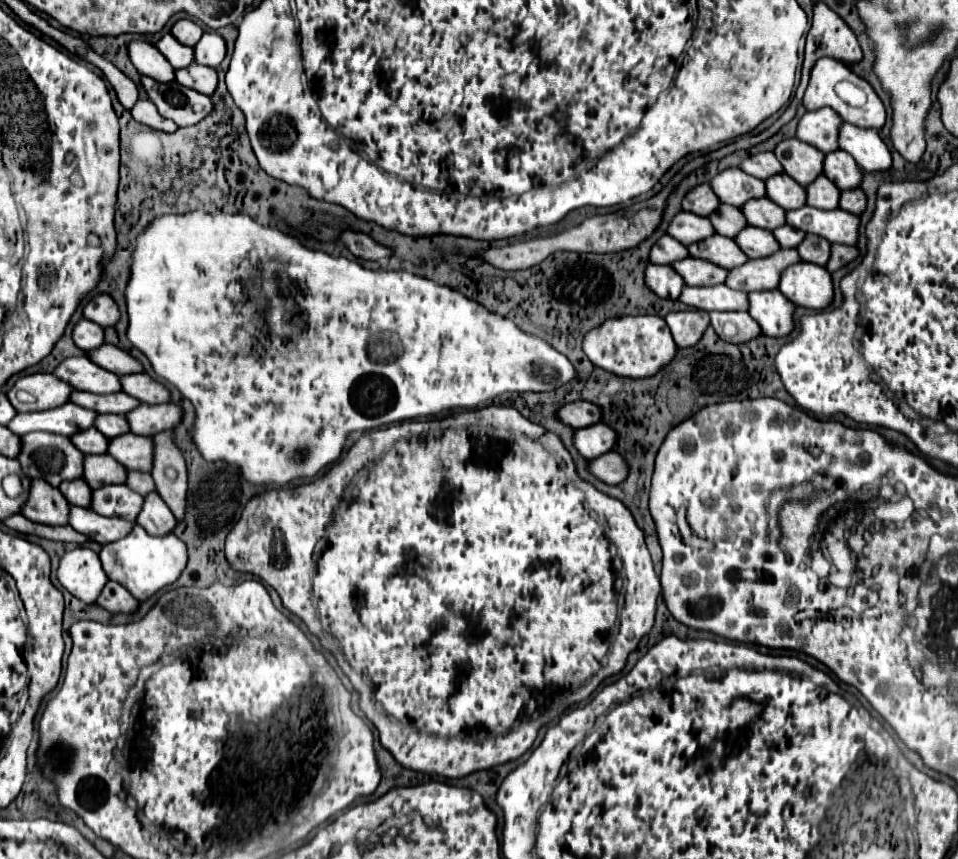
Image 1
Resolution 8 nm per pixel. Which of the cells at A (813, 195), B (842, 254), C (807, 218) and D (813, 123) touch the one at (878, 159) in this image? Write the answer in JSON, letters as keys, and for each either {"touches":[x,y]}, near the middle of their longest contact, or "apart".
{"A":"apart","B":"apart","C":"apart","D":{"touches":[837,135]}}

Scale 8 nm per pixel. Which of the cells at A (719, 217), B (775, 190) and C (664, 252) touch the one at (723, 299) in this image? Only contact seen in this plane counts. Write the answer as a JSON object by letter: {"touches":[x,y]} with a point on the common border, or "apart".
{"A":"apart","B":"apart","C":"apart"}

